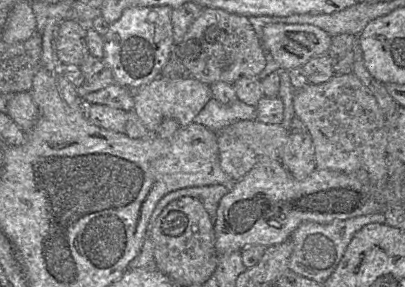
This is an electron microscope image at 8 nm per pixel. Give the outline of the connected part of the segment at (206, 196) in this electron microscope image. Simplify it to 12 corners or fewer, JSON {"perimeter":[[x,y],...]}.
{"perimeter":[[221,184],[182,188],[156,204],[146,231],[171,201],[185,196],[199,200],[214,221],[219,201],[231,187]]}

